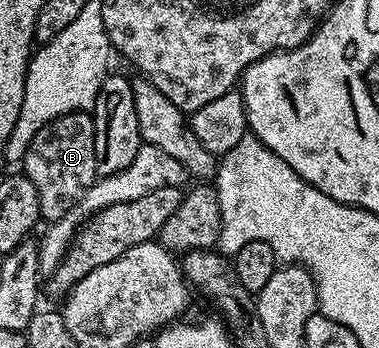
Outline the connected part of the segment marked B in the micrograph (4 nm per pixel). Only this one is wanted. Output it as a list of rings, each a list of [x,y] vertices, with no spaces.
[[[88,113],[68,114],[51,120],[39,132],[27,148],[23,159],[23,173],[35,184],[39,196],[41,218],[46,223],[58,222],[67,212],[71,212],[79,200],[97,181],[97,161],[95,160],[95,128]]]

